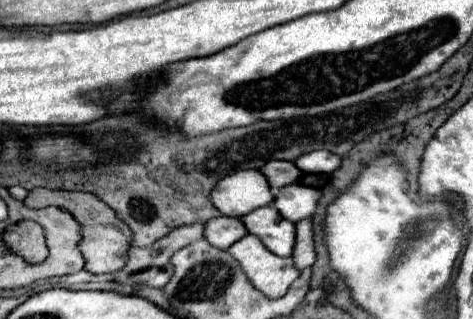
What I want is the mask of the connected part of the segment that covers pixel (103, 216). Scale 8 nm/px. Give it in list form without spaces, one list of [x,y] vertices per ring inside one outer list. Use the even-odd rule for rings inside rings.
[[[33,189],[23,201],[31,209],[40,209],[47,205],[57,205],[57,207],[73,213],[73,217],[81,223],[81,241],[79,241],[79,251],[85,259],[85,271],[89,273],[111,273],[117,271],[125,265],[127,261],[127,249],[131,245],[131,231],[127,225],[115,217],[113,209],[109,209],[101,199],[97,199],[91,193],[77,193],[77,191],[53,191],[53,189]]]

